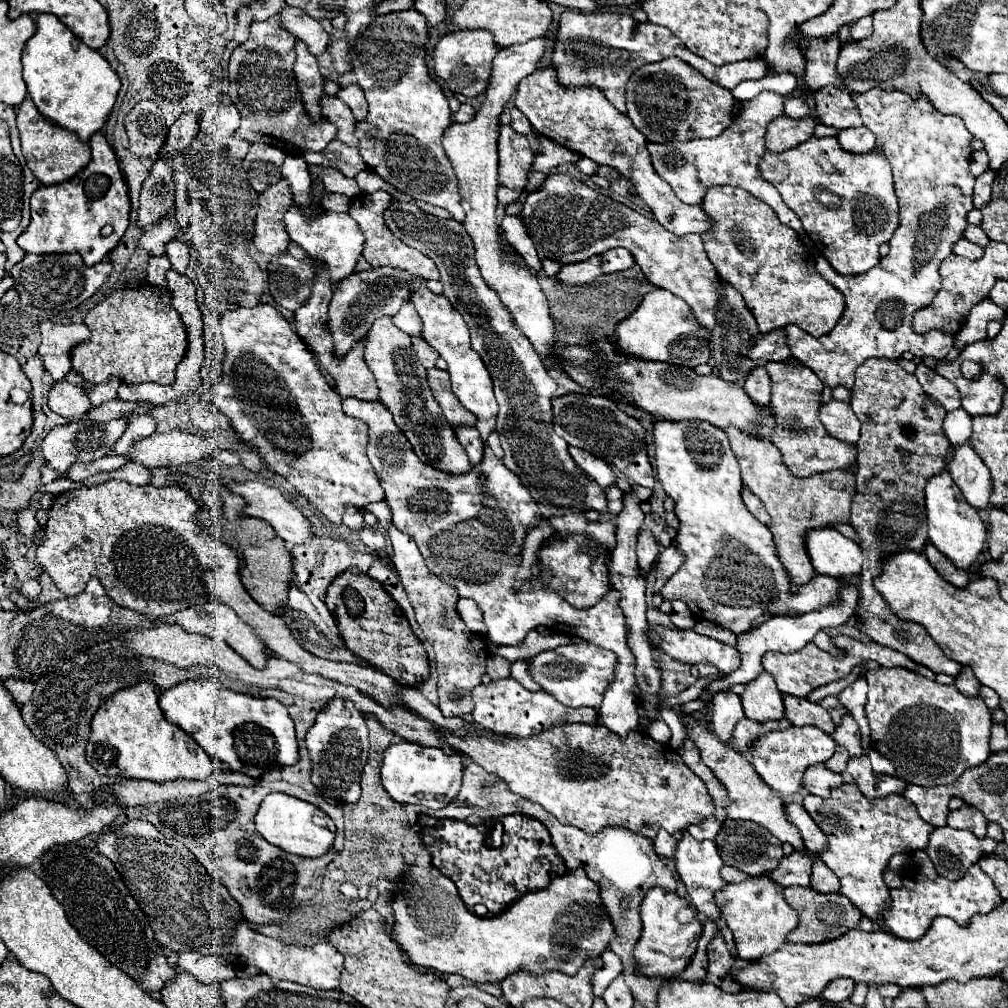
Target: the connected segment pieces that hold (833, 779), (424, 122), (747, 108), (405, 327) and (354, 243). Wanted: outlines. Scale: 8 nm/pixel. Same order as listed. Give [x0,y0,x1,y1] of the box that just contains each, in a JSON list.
[[803,764,843,798],[353,8,465,222],[647,92,805,234],[392,299,421,336],[285,208,365,284]]

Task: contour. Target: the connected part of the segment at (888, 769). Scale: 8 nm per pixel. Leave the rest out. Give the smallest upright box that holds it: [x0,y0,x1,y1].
[867,750,895,776]

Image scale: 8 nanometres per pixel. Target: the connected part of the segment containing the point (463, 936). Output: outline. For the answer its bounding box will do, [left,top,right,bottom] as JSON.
[391,866,615,982]

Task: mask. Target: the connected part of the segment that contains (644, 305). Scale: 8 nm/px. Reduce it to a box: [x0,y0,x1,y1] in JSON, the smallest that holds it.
[615,288,711,368]

